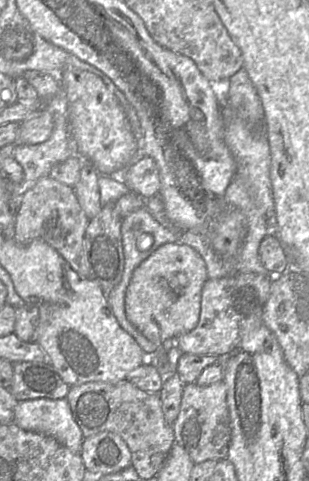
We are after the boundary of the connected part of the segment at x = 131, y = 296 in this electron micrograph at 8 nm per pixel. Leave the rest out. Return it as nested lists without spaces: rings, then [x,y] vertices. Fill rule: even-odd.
[[[179,242],[163,244],[142,261],[132,273],[125,294],[127,318],[142,335],[160,346],[166,339],[178,337],[197,325],[201,293],[207,279],[205,262],[193,247]]]

